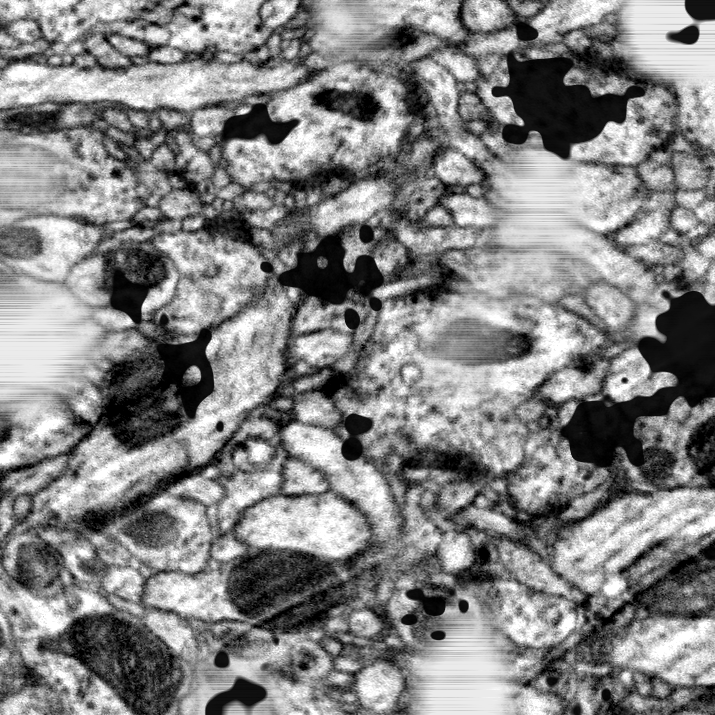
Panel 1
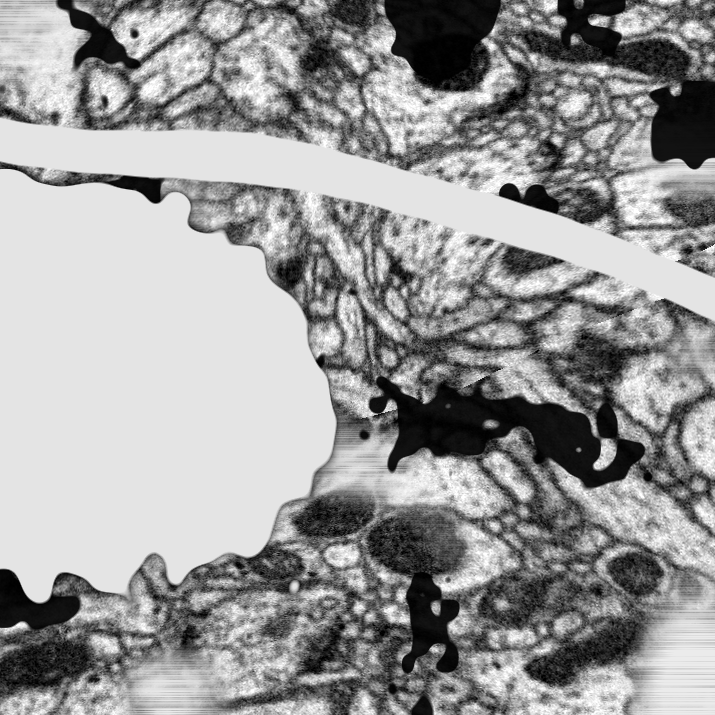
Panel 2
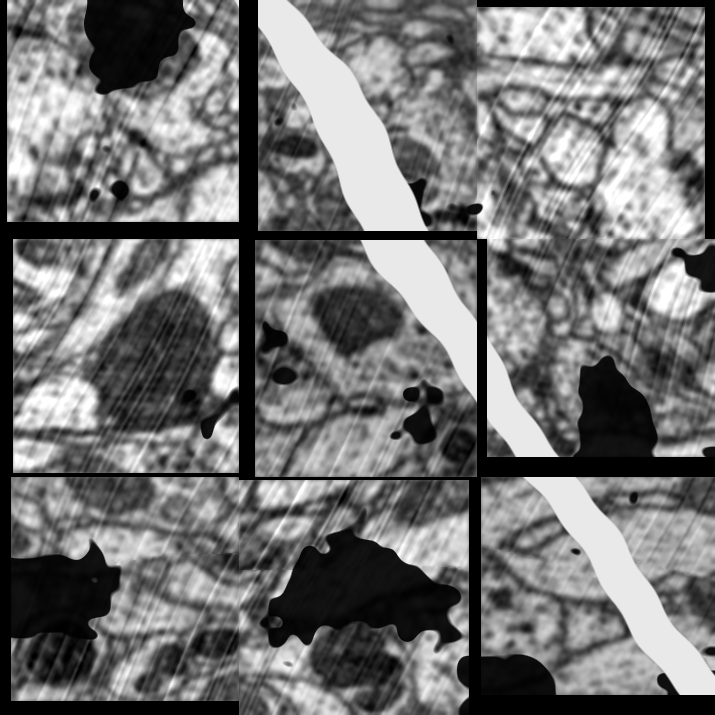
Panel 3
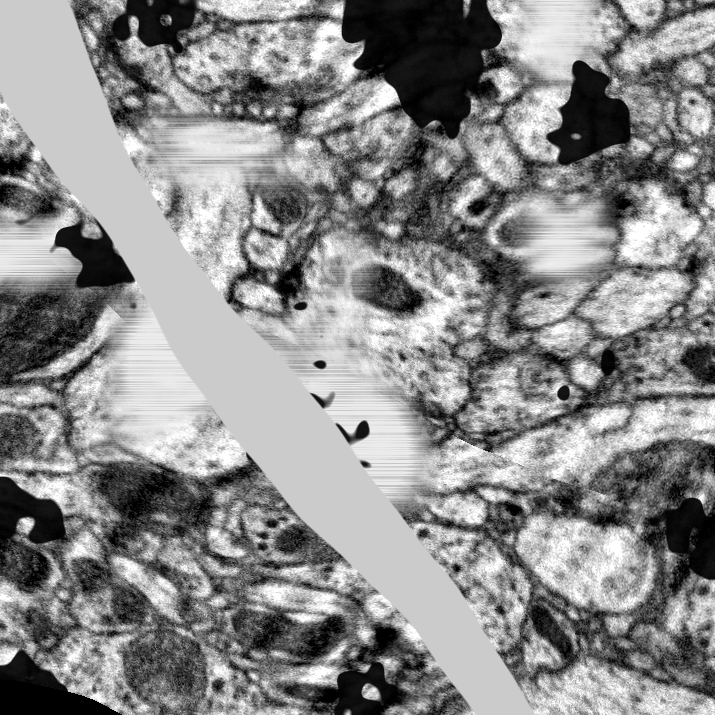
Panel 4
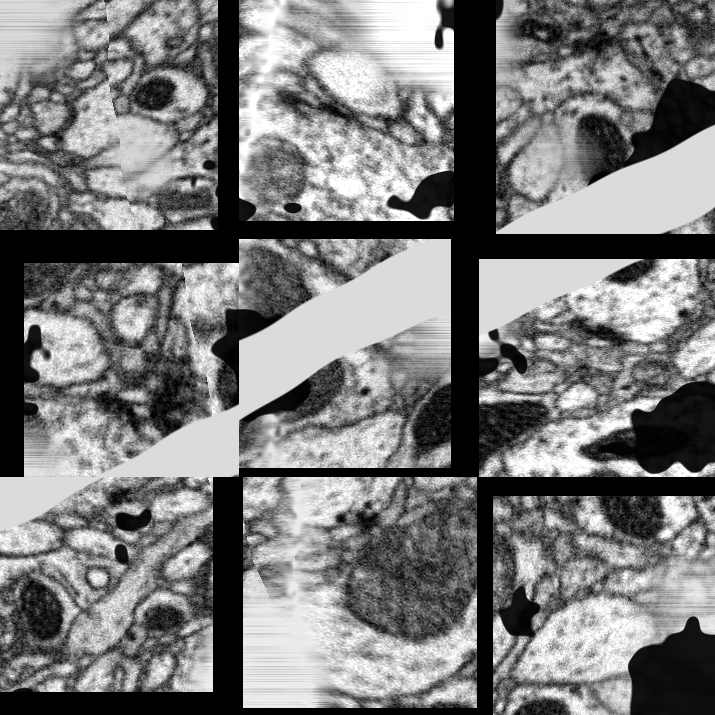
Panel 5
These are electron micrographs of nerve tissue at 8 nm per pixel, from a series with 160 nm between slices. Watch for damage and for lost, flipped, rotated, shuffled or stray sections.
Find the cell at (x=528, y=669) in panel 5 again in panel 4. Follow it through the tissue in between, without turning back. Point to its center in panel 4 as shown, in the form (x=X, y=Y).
(x=596, y=569)

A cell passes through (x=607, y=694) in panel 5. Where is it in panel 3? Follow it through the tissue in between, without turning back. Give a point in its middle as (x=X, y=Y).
(x=588, y=627)

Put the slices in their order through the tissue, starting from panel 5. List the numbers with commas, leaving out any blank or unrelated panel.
5, 3, 4, 1, 2

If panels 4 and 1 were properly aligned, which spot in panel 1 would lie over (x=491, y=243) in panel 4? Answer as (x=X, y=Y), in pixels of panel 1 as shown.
(x=570, y=297)

